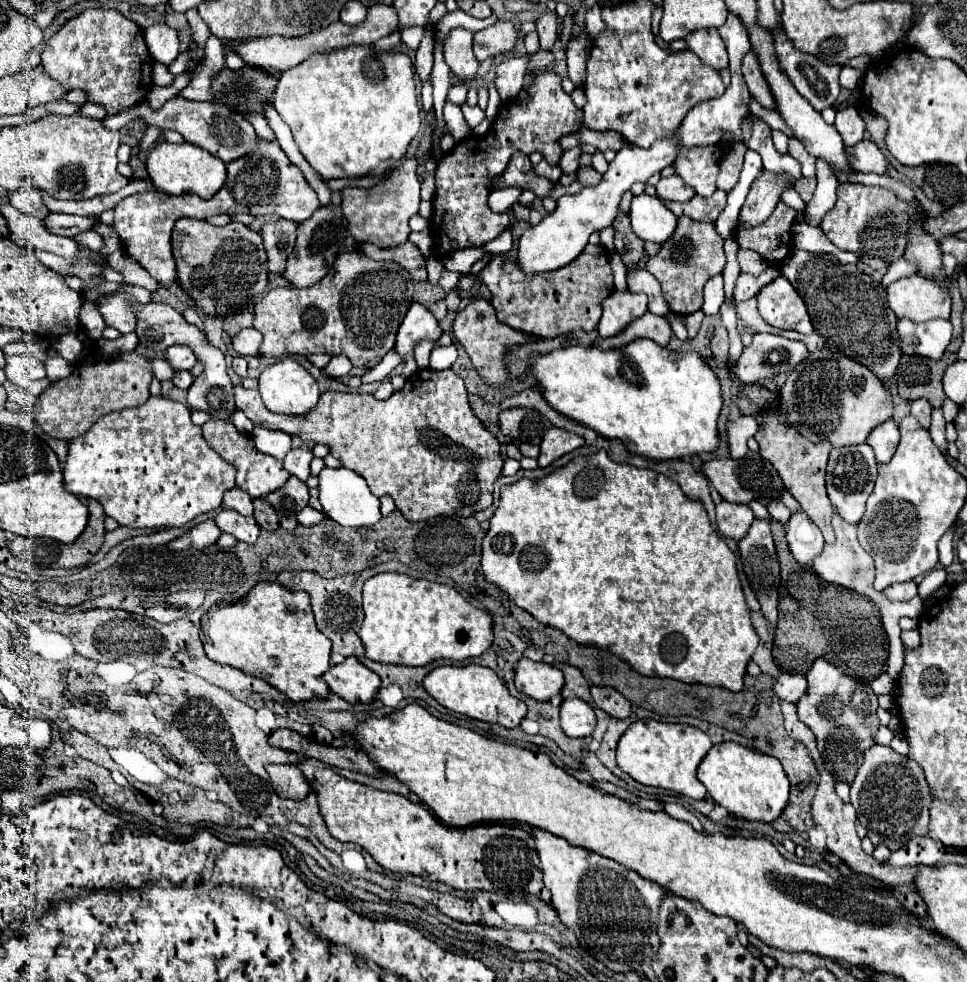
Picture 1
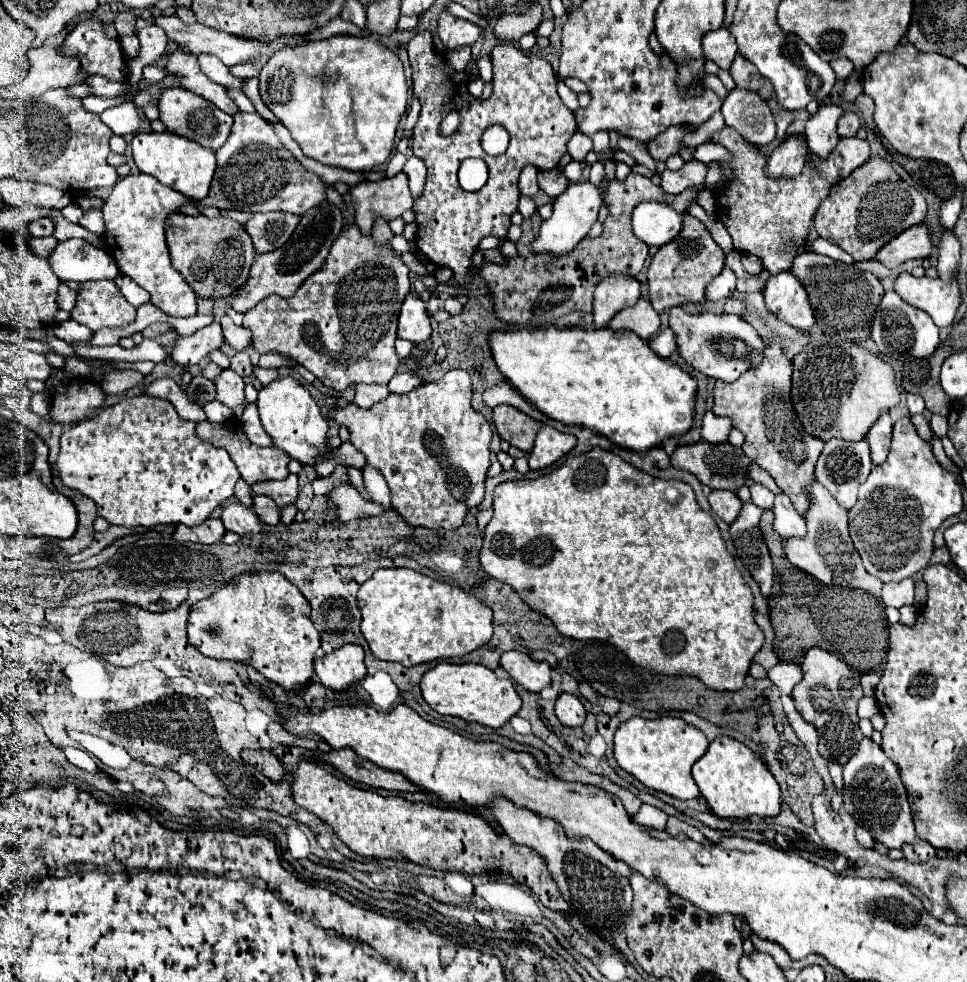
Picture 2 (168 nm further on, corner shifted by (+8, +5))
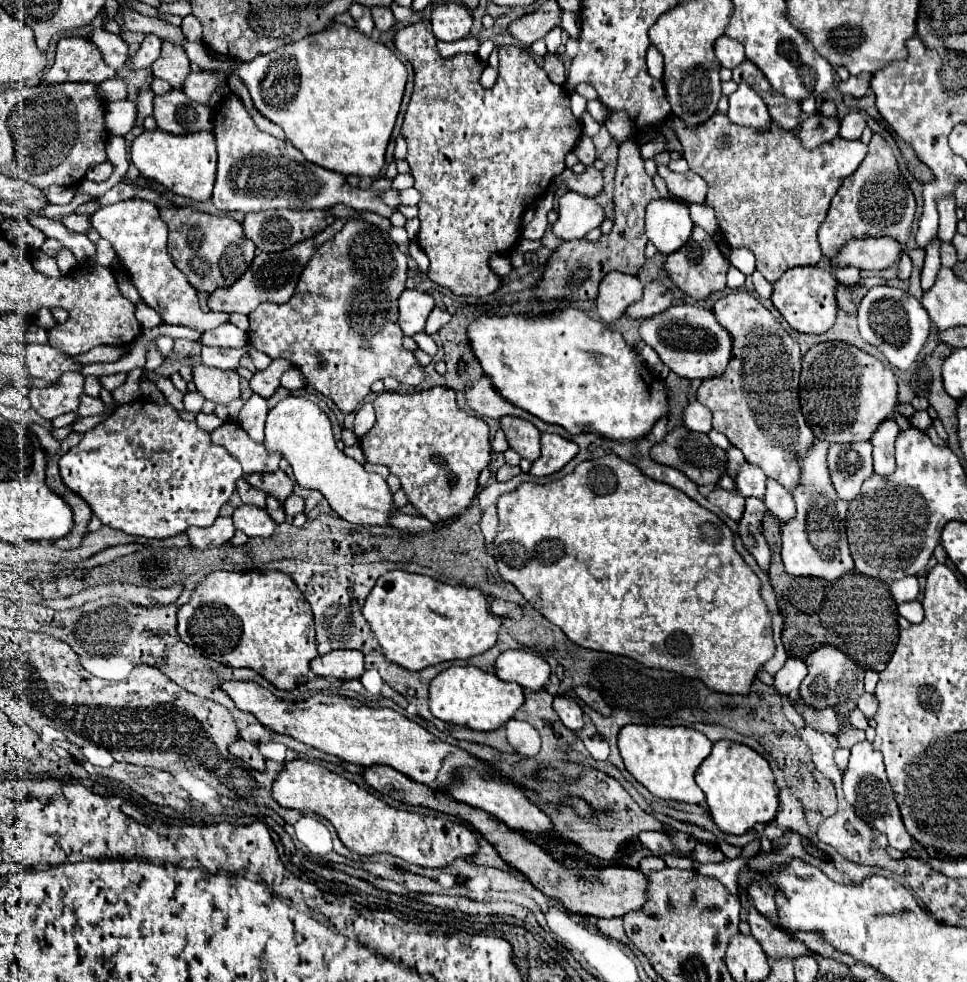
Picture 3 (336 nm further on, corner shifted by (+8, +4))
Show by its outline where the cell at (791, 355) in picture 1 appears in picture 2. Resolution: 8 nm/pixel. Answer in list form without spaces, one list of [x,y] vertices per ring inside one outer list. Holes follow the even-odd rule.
[[[675,306],[669,310],[669,328],[675,332],[677,352],[681,358],[709,378],[717,378],[723,382],[735,382],[745,368],[753,368],[761,360],[763,338],[757,330],[733,314],[687,314],[683,308]]]

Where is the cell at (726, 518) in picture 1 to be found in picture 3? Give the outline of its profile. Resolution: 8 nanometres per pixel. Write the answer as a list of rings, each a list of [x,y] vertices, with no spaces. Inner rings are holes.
[[[715,487],[715,489],[707,495],[707,499],[709,499],[713,505],[717,505],[723,513],[727,513],[731,519],[735,519],[735,521],[741,519],[743,509],[745,509],[745,499],[743,499],[743,495],[725,491],[725,489],[721,489],[721,487]]]

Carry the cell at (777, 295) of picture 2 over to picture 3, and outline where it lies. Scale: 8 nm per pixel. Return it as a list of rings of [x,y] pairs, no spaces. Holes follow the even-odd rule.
[[[817,267],[809,269],[789,269],[789,273],[783,273],[783,277],[773,285],[771,301],[775,309],[783,315],[783,319],[799,333],[825,333],[833,323],[837,315],[837,301],[835,301],[835,285],[837,279],[821,271]]]

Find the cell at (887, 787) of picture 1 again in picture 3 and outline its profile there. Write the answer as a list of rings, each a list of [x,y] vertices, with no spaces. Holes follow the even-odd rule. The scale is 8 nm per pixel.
[[[861,741],[851,749],[851,757],[849,757],[849,765],[843,773],[843,791],[847,801],[855,807],[857,817],[861,817],[867,825],[871,825],[873,829],[881,831],[887,835],[889,845],[899,849],[899,851],[907,851],[913,845],[913,839],[909,837],[903,821],[901,821],[901,813],[899,813],[899,805],[895,801],[893,789],[887,781],[885,775],[885,765],[883,765],[883,757],[881,753],[877,753],[869,741]]]

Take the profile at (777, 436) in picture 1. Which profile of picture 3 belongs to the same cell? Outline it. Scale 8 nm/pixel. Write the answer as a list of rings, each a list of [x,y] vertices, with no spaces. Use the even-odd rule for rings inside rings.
[[[731,291],[713,305],[717,321],[729,329],[733,335],[733,357],[727,365],[723,377],[705,379],[697,389],[697,399],[701,405],[709,407],[713,413],[713,429],[727,435],[733,447],[741,449],[747,463],[761,467],[767,477],[779,481],[787,491],[793,491],[799,481],[799,457],[805,457],[813,447],[815,435],[807,427],[805,417],[799,407],[799,371],[801,371],[801,351],[797,341],[793,341],[785,329],[775,321],[775,317],[747,291]]]

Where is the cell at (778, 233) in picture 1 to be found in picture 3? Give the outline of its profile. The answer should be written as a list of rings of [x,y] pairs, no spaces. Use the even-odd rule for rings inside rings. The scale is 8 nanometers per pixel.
[[[715,113],[713,117],[709,117],[707,121],[703,121],[701,125],[695,125],[695,127],[685,125],[685,121],[673,117],[673,121],[671,121],[671,129],[675,131],[677,139],[679,139],[681,145],[683,145],[683,151],[685,151],[683,155],[685,155],[685,159],[689,161],[689,167],[691,167],[697,175],[701,175],[701,177],[707,181],[707,185],[709,185],[709,193],[707,193],[705,203],[711,205],[711,207],[715,209],[717,223],[719,223],[719,227],[721,227],[725,239],[727,239],[727,243],[731,243],[733,247],[745,247],[745,249],[751,249],[751,251],[755,253],[755,259],[757,259],[757,271],[759,271],[769,283],[775,283],[775,281],[777,281],[787,269],[791,269],[791,267],[815,265],[815,263],[821,259],[821,247],[819,247],[819,241],[817,241],[817,229],[819,229],[821,221],[825,219],[827,209],[829,209],[829,203],[831,203],[833,195],[837,193],[837,189],[841,187],[843,179],[849,177],[849,175],[861,165],[861,161],[865,159],[865,155],[867,155],[867,145],[865,145],[865,143],[861,143],[861,141],[847,141],[847,139],[835,137],[833,141],[829,141],[829,143],[825,143],[825,145],[819,145],[819,147],[807,151],[807,149],[801,147],[801,143],[799,143],[799,139],[797,139],[795,133],[777,127],[775,123],[771,125],[771,131],[769,131],[769,133],[757,133],[757,131],[753,131],[753,129],[739,127],[739,125],[731,123],[731,121],[727,119],[727,115],[719,115],[719,113]]]

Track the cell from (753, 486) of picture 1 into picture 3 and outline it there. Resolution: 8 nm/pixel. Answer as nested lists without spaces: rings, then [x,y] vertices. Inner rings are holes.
[[[677,427],[673,431],[667,433],[663,443],[657,443],[651,449],[651,457],[661,463],[661,465],[669,465],[679,469],[681,473],[685,473],[691,481],[695,481],[697,485],[717,485],[717,481],[727,475],[727,461],[725,461],[725,451],[715,447],[711,443],[711,439],[703,433],[693,433],[687,427]]]

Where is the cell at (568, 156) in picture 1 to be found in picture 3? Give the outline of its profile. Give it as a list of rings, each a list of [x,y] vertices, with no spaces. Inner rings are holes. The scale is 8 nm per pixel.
[[[583,135],[579,141],[577,141],[577,147],[573,149],[573,153],[577,155],[577,159],[583,163],[583,165],[593,165],[595,161],[595,145],[591,141],[591,137]]]

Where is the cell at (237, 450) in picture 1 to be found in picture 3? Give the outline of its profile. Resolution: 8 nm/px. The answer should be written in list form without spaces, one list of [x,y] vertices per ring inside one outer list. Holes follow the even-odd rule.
[[[225,421],[221,427],[211,431],[211,439],[215,445],[225,447],[231,453],[231,457],[235,457],[241,463],[245,475],[273,473],[279,469],[281,455],[269,455],[265,445],[251,441],[237,421]]]

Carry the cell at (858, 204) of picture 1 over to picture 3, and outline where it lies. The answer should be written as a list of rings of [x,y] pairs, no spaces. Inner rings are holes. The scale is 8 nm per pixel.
[[[873,133],[865,161],[853,175],[849,175],[849,179],[843,181],[843,185],[831,199],[827,217],[819,227],[819,245],[823,249],[823,255],[827,257],[835,257],[849,239],[893,237],[901,245],[905,245],[911,235],[913,219],[915,219],[913,191],[909,189],[909,183],[901,175],[891,147],[879,133]]]

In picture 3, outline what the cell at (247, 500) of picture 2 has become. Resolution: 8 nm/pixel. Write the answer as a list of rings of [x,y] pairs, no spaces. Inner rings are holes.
[[[239,479],[239,481],[237,481],[237,491],[239,491],[243,503],[247,503],[247,505],[257,505],[257,507],[265,507],[265,497],[267,497],[267,495],[265,495],[263,491],[251,487],[245,479]]]

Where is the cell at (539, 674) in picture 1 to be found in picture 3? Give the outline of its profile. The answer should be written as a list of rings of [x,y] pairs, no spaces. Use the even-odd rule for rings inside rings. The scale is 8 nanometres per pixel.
[[[503,651],[495,663],[495,673],[503,681],[513,681],[525,689],[539,691],[547,685],[551,667],[535,653]]]

